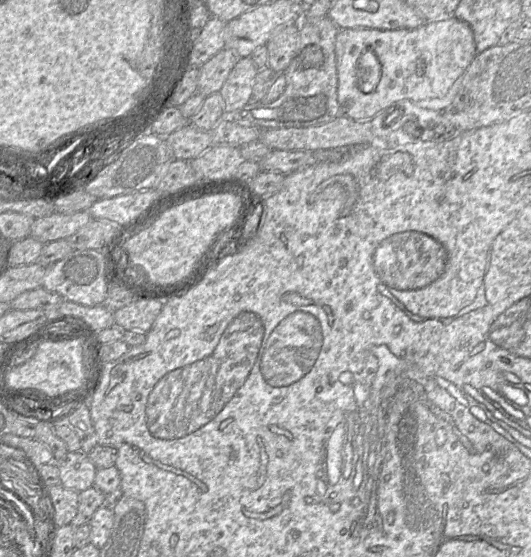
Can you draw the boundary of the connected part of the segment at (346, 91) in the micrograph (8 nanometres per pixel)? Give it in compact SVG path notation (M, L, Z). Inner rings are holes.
M452 16L425 22L415 29L339 29L335 55L340 112L355 121L367 121L401 100L410 100L429 110L447 107L455 98L477 51L470 25ZM367 49L376 54L381 64L381 78L376 89L365 94L358 88L357 63Z

